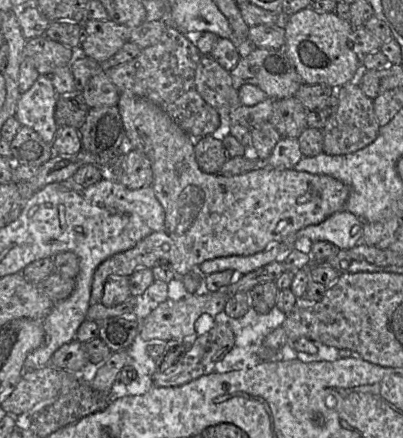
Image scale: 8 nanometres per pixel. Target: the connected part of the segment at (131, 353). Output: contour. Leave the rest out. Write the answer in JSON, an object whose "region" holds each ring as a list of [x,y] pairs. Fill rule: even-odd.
{"region":[[[138,335],[126,350],[128,364],[135,369],[135,378],[130,384],[124,384],[118,379],[107,394],[108,402],[128,396],[142,395],[153,387],[152,376],[157,371],[156,362],[146,351],[147,342]]]}

